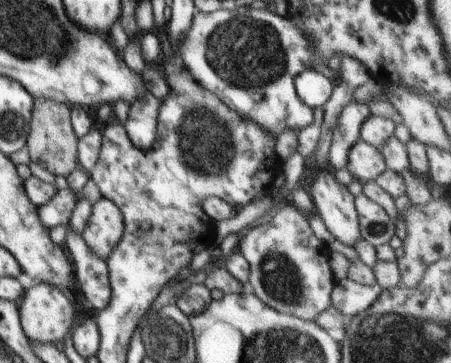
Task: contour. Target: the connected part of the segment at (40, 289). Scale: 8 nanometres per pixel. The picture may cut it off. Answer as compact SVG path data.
M30 283L19 300L19 319L22 330L30 341L41 345L54 345L63 340L77 324L78 314L74 311L74 302L70 295L64 294L58 287L48 283Z

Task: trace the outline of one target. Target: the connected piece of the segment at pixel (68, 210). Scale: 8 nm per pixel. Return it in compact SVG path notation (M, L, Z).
M69 186L59 189L48 204L38 207L38 216L45 227L51 229L58 224L69 224L70 216L76 206L76 192Z

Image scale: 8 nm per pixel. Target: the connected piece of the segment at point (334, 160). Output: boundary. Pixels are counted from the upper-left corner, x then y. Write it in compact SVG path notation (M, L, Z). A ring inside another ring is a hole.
M350 101L338 117L329 150L329 168L338 173L347 164L349 150L361 138L362 123L371 115L368 102Z

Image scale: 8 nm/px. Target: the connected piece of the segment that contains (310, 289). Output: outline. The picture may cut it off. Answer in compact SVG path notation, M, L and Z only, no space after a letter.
M289 201L269 222L242 232L236 250L244 255L250 267L248 290L276 312L315 321L332 306L335 281L329 265L331 252L310 229L308 216Z

